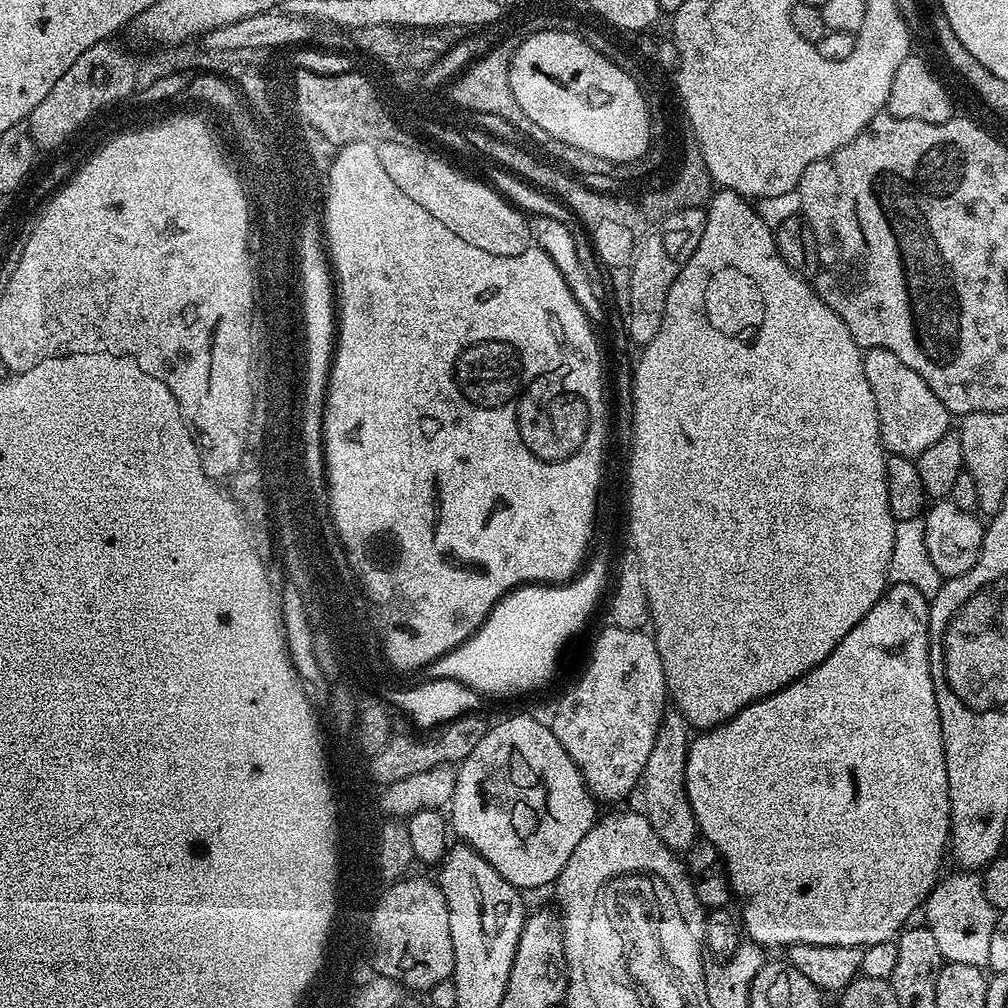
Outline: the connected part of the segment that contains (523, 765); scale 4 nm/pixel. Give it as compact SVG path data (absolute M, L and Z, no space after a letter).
M512 716L501 724L493 723L478 747L456 768L450 828L517 890L540 888L560 877L570 854L574 854L574 846L595 829L596 807L598 801L585 786L584 775L570 754L562 750L562 742L558 742L551 727L532 716Z

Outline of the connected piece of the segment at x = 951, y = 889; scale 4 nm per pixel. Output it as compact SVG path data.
M958 870L937 881L924 903L926 924L937 939L938 950L947 963L987 967L991 935L996 925L997 909L990 906L983 879L975 873Z

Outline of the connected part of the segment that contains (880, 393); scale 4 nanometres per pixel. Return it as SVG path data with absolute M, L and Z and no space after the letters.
M870 348L863 357L866 382L870 382L878 406L880 440L885 449L893 456L920 456L922 450L934 446L942 434L950 431L950 413L946 406L942 406L938 394L934 394L934 390L930 390L930 386L926 386L926 382L922 382L922 378L898 358L898 354L885 348Z

